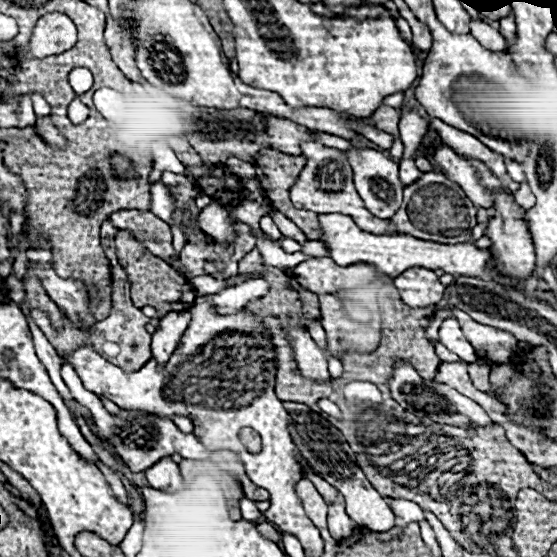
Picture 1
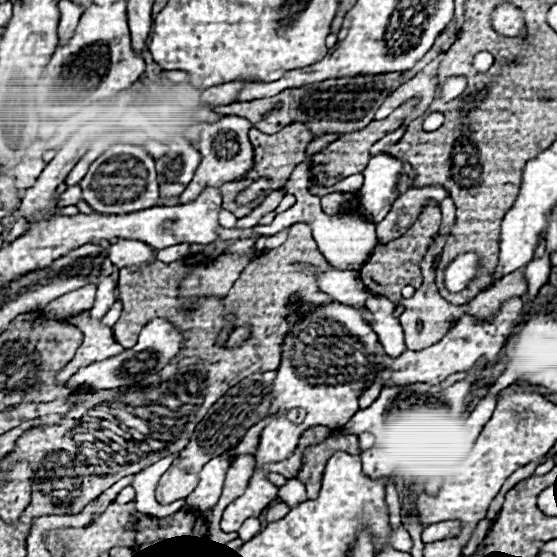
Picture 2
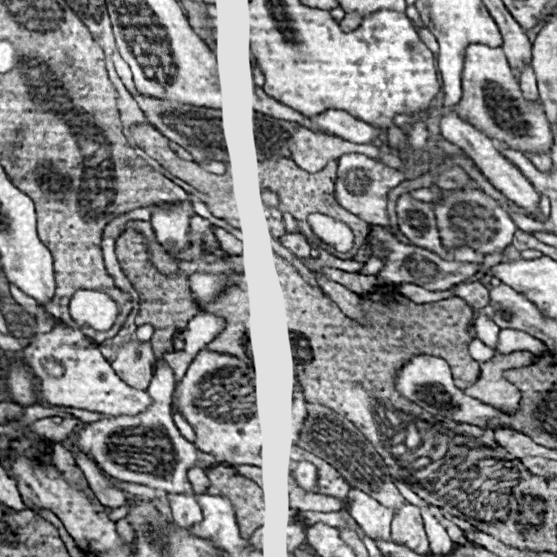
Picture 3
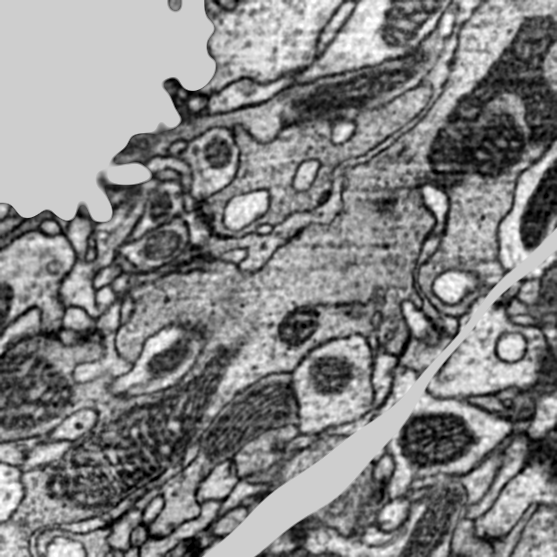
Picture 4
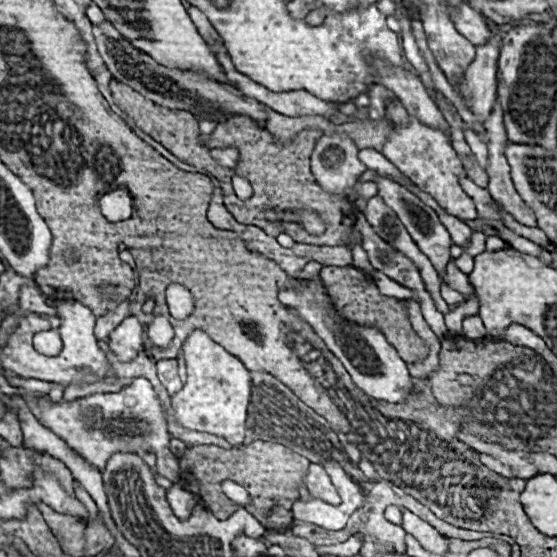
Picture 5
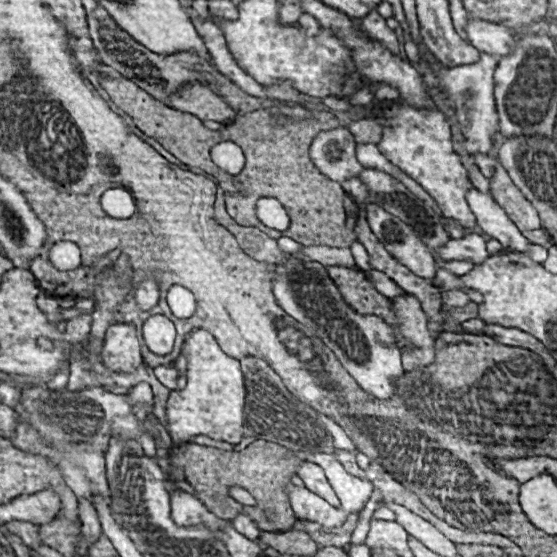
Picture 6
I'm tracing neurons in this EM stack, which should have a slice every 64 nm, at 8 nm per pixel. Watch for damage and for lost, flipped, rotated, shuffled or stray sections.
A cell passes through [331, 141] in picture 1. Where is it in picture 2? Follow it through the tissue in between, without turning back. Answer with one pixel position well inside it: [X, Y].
[204, 116]

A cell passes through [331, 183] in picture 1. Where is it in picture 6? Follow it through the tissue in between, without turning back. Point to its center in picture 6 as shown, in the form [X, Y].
[334, 151]

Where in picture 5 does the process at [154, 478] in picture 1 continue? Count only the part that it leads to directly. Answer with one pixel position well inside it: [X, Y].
[182, 502]

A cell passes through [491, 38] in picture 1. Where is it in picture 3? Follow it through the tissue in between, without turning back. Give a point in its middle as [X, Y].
[529, 83]

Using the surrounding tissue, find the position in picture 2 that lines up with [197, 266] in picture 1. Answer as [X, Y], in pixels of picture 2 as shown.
[357, 245]

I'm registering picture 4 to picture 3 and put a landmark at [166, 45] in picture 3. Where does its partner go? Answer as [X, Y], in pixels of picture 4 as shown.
[385, 16]

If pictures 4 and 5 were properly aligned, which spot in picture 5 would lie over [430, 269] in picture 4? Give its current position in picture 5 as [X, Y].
[123, 273]

